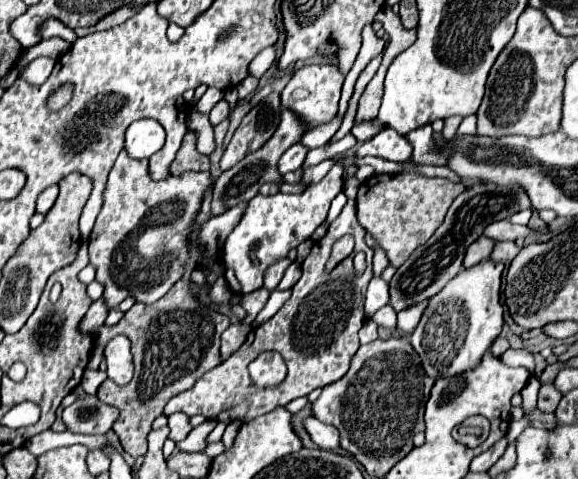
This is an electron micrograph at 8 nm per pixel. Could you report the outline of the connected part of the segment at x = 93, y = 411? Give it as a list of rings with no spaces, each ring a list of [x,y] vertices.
[[[75,388],[79,400],[63,410],[63,422],[71,432],[105,434],[119,416],[119,410],[103,404],[97,396],[87,396],[83,388]]]

